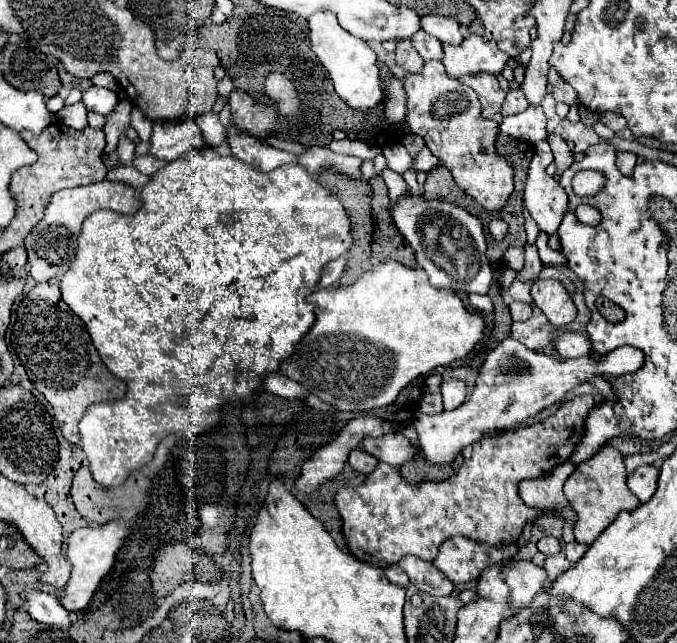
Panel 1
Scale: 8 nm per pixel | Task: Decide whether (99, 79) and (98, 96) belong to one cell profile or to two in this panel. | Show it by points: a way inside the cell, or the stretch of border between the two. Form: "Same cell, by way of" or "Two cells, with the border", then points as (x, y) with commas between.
Two cells, with the border (93, 85), (96, 85), (97, 87), (106, 87), (107, 89), (112, 89), (114, 92), (119, 92)

